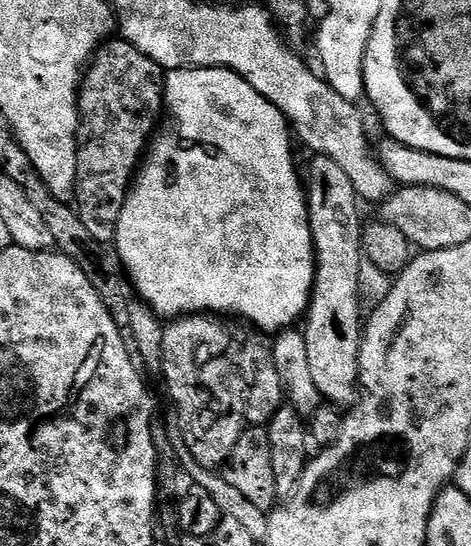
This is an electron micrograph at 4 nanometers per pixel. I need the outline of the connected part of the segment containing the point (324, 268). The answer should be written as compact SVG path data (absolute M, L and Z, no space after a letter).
M317 154L311 159L313 162L308 166L308 174L306 170L306 193L308 195L308 219L310 220L310 232L314 240L314 248L316 249L316 279L312 285L312 301L308 303L308 313L302 322L302 333L306 340L306 356L310 363L310 373L314 380L314 388L318 388L321 399L325 403L333 402L336 406L344 406L353 401L358 394L358 381L360 373L358 372L358 360L360 359L360 339L362 337L362 314L360 318L360 262L362 266L362 247L364 244L364 227L365 223L360 222L360 206L362 200L354 192L354 184L350 180L350 176L346 176L346 171L342 169L337 161L332 160L325 154Z

